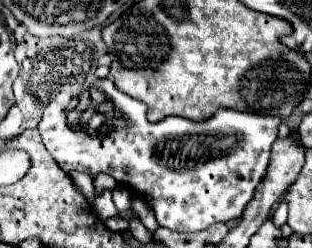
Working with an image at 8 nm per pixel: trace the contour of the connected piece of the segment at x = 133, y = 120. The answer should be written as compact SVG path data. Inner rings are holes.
M103 78L95 80L91 88L69 86L61 90L45 108L39 132L45 148L57 160L63 172L77 170L87 172L89 176L107 172L117 182L129 184L153 208L159 226L179 232L201 232L215 222L229 222L239 218L249 198L253 198L259 180L265 176L281 119L237 110L219 110L205 122L169 116L153 124L145 118L145 112L147 106L143 102L119 92L111 78Z

